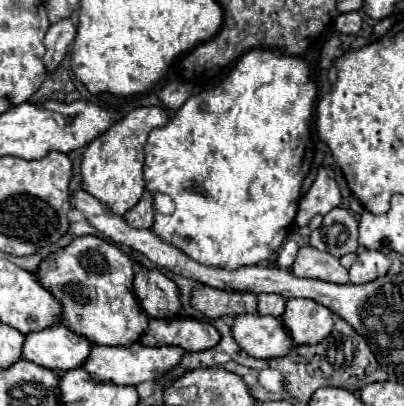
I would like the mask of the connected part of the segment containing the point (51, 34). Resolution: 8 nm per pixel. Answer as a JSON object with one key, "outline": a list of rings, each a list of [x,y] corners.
{"outline":[[[61,19],[57,23],[53,23],[45,35],[45,55],[43,55],[43,63],[49,71],[55,71],[57,65],[61,63],[61,59],[67,53],[69,43],[75,39],[75,25],[71,19]]]}

